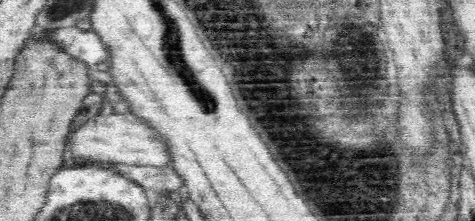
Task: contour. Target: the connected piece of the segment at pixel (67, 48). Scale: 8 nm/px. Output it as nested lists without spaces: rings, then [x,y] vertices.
[[[34,25],[29,41],[46,41],[56,45],[62,53],[76,59],[88,67],[94,67],[106,61],[108,51],[92,30],[82,30],[76,26],[70,28],[41,29]]]

